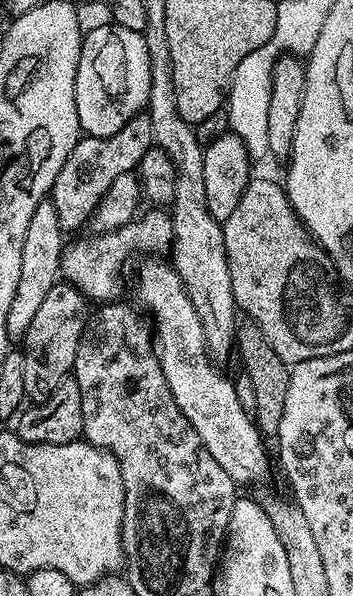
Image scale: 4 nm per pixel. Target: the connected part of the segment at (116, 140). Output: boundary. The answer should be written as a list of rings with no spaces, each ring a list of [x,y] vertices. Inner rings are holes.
[[[145,111],[137,113],[119,132],[110,137],[82,136],[71,151],[71,155],[67,155],[67,163],[63,163],[51,190],[55,215],[59,215],[62,230],[70,231],[69,229],[77,229],[80,225],[82,228],[95,209],[99,207],[99,199],[103,199],[103,195],[107,195],[107,187],[111,187],[111,183],[115,183],[115,175],[134,172],[137,164],[143,159],[143,155],[147,155],[147,151],[154,148],[154,145],[151,119],[148,112]]]

